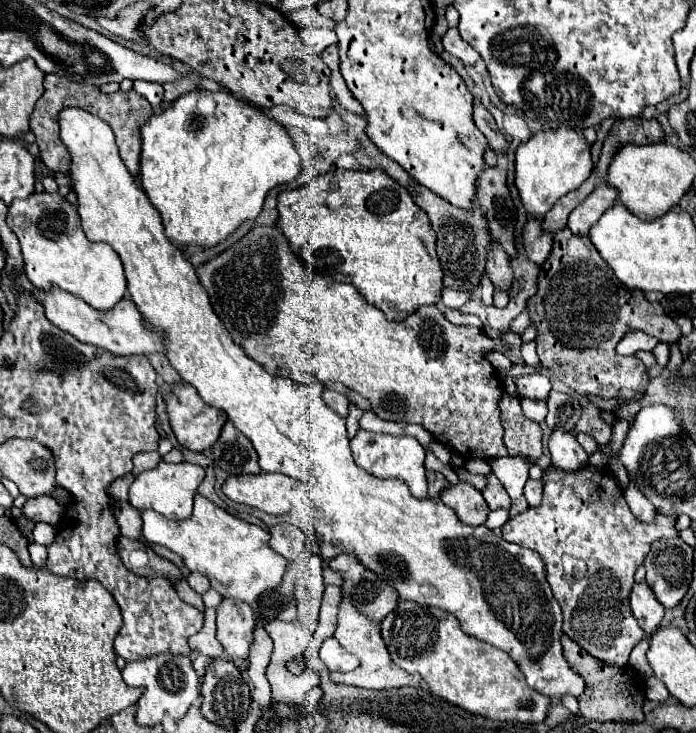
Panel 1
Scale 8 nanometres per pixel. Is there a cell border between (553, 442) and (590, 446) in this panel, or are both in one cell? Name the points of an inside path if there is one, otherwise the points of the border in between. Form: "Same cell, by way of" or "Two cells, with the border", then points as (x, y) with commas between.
Two cells, with the border (575, 433), (578, 443), (580, 443), (580, 445), (584, 448), (584, 451), (586, 451), (586, 453), (588, 453), (589, 456)

